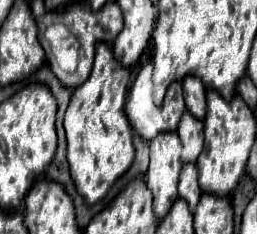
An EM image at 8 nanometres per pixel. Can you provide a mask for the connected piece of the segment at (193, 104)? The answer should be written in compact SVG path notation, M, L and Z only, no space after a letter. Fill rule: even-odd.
M185 77L183 81L183 95L185 95L185 105L189 109L189 113L193 117L197 117L199 121L203 121L205 117L205 85L201 85L201 81L197 81L197 77Z

